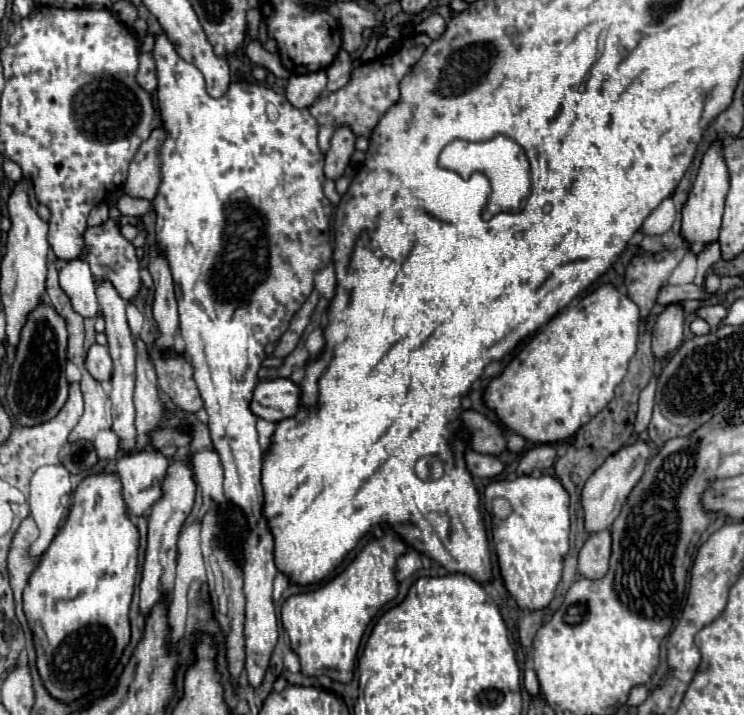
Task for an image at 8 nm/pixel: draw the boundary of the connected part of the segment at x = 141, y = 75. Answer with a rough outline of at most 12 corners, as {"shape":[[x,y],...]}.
{"shape":[[152,54],[140,56],[136,82],[146,92],[156,90]]}

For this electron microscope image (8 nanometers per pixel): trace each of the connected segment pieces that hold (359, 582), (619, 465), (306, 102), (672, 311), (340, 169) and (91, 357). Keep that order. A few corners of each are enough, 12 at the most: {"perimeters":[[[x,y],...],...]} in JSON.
{"perimeters":[[[390,530],[282,626],[304,676],[350,682],[406,544]],[[650,446],[612,454],[586,482],[586,534],[610,528],[640,482]],[[326,72],[290,76],[286,98],[308,108],[326,88]],[[670,304],[652,332],[656,358],[682,344],[684,306]],[[338,126],[326,152],[324,174],[336,180],[344,174],[355,150],[350,126]],[[106,346],[88,350],[86,368],[96,380],[110,380],[112,358]]]}

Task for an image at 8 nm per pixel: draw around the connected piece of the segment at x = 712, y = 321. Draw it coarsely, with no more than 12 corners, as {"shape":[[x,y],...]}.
{"shape":[[706,304],[696,310],[696,316],[716,328],[728,308],[722,304]]}

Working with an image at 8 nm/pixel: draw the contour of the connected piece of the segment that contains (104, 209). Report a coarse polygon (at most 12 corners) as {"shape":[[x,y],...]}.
{"shape":[[102,202],[90,212],[88,226],[98,226],[110,218],[108,204]]}

